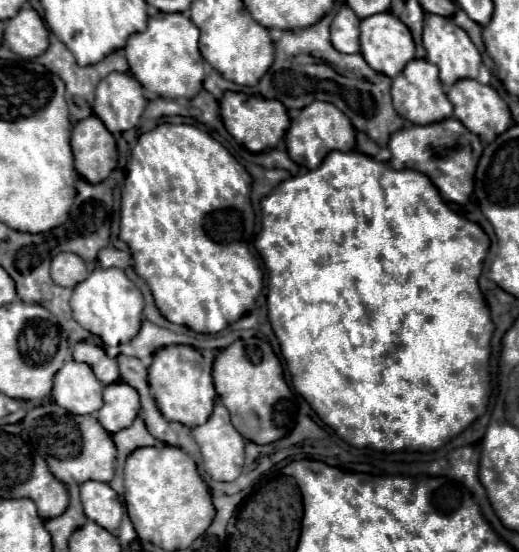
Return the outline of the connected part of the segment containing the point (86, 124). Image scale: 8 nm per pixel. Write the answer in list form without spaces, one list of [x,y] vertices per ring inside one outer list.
[[[99,117],[81,119],[71,133],[75,169],[89,183],[99,183],[109,177],[117,165],[117,145]]]

